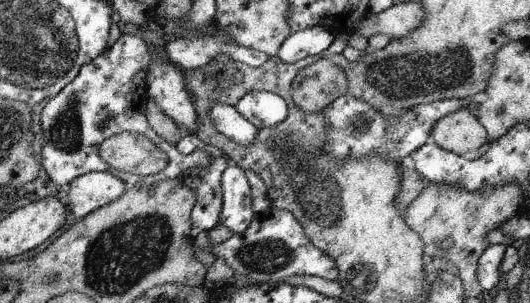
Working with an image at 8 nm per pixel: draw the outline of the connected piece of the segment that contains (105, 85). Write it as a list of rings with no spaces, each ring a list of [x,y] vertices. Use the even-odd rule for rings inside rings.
[[[122,34],[93,63],[82,67],[77,78],[71,80],[61,92],[49,99],[41,112],[43,136],[43,170],[55,184],[64,190],[78,176],[93,171],[107,171],[126,184],[128,188],[139,185],[154,185],[165,179],[177,179],[182,172],[190,168],[209,168],[211,154],[203,149],[196,149],[188,155],[179,152],[171,142],[163,140],[153,132],[146,117],[149,99],[147,78],[151,61],[151,48],[145,40],[136,34]],[[122,132],[142,134],[151,138],[167,154],[167,166],[161,172],[148,177],[135,176],[111,168],[99,156],[99,146],[110,136]]]

